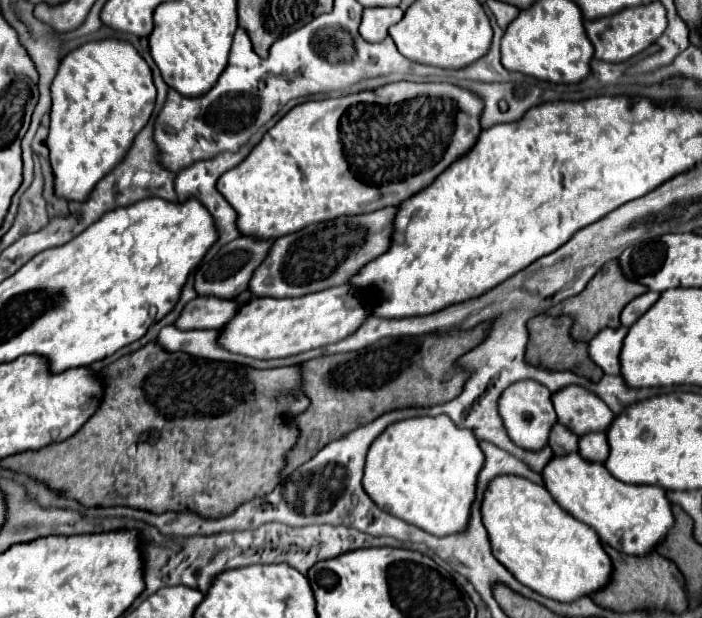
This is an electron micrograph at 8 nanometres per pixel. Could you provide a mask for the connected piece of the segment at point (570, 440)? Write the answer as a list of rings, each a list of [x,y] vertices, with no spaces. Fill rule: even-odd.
[[[557,421],[557,425],[553,425],[553,429],[549,433],[549,447],[557,455],[577,451],[577,435],[575,433],[569,433],[569,429],[565,429],[565,425],[561,425]]]

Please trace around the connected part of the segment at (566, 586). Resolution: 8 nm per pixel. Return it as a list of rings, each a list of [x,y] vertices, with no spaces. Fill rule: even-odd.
[[[519,475],[495,477],[483,495],[481,517],[497,561],[533,591],[557,601],[575,601],[609,583],[613,567],[597,533],[559,507],[543,485]]]

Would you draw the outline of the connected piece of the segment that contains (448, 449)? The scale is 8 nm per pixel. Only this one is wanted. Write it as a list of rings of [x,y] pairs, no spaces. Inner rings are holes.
[[[447,415],[413,417],[395,421],[373,441],[367,451],[363,489],[383,511],[445,537],[465,529],[481,467],[483,451],[471,429],[453,425]]]

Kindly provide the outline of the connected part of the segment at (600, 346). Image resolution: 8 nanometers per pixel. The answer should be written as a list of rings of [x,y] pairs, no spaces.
[[[627,327],[617,329],[603,329],[589,341],[589,357],[609,375],[621,373],[619,353],[623,347],[623,339],[627,335]]]

